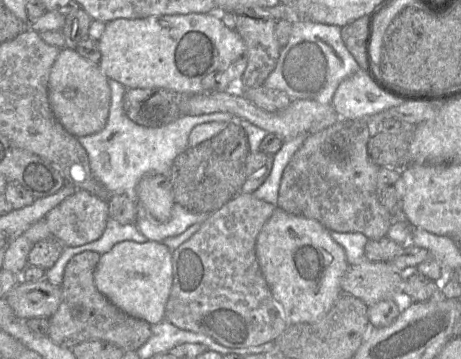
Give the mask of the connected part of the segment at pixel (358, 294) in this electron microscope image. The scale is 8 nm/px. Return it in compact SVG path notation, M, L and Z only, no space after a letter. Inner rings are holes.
M363 261L348 266L341 290L369 306L382 300L392 300L401 290L405 276L406 272L395 270L390 262Z

